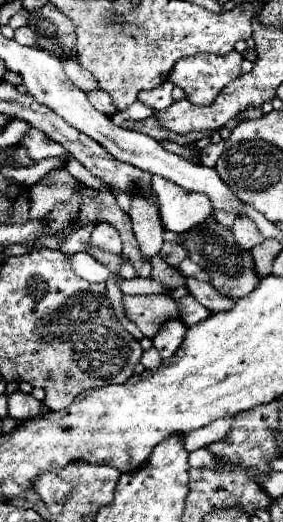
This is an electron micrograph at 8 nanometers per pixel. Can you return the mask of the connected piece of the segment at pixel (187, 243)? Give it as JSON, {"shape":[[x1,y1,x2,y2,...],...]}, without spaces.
{"shape":[[217,221,201,223,201,225,193,227,191,231,185,231,183,235,165,231,165,241,183,245,187,249,189,259,193,259,197,265,201,265,211,275,211,285,217,291,221,291,223,295,227,295,231,299,239,299,239,297,245,297,253,287,257,287,261,279,257,275,251,251,243,251,237,243,231,243,225,237,231,237,231,235,225,235,225,227,219,225]]}

